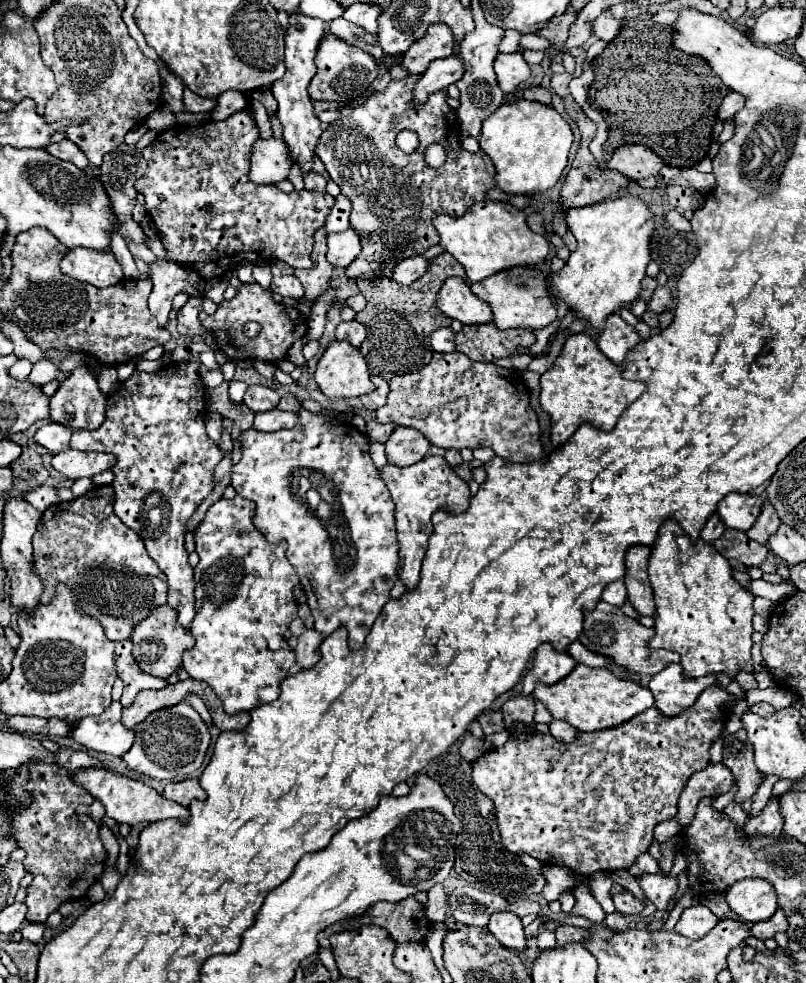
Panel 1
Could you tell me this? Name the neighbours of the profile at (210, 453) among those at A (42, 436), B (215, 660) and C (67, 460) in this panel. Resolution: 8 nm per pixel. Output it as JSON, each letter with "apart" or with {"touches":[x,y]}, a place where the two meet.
{"A":{"touches":[70,439]},"B":{"touches":[194,597]},"C":{"touches":[97,451]}}

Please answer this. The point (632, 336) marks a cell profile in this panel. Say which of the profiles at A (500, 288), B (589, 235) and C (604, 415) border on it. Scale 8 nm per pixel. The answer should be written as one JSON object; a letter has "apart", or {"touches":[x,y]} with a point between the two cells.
{"A":"apart","B":{"touches":[604,322]},"C":{"touches":[605,354]}}

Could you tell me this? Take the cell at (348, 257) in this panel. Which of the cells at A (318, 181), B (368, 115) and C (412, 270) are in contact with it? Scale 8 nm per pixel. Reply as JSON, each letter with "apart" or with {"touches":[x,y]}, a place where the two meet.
{"A":"apart","B":{"touches":[359,243]},"C":"apart"}

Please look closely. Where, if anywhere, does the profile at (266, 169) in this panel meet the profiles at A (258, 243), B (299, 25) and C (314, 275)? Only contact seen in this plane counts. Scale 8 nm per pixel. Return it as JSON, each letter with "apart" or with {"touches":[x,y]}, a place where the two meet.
{"A":{"touches":[249,168]},"B":{"touches":[287,151]},"C":"apart"}

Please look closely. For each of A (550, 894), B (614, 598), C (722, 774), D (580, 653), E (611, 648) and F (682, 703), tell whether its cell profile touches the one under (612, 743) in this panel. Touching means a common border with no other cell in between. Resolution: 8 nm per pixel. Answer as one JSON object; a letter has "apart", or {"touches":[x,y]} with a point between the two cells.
{"A":{"touches":[561,865]},"B":"apart","C":{"touches":[686,786]},"D":"apart","E":"apart","F":{"touches":[685,708]}}

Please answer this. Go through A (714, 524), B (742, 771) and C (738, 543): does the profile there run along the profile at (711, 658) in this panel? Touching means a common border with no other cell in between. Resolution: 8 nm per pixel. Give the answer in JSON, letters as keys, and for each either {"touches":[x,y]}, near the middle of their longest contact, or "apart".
{"A":{"touches":[704,541]},"B":"apart","C":{"touches":[718,551]}}

